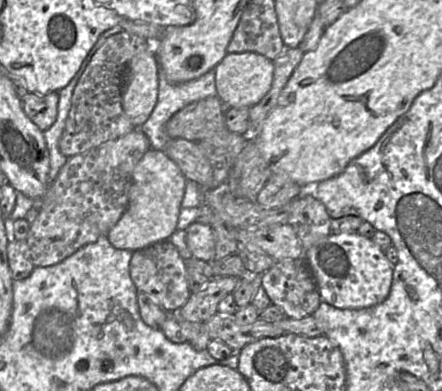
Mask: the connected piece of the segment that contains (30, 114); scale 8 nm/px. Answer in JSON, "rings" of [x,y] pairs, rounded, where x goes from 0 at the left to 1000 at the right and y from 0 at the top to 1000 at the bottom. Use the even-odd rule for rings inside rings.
{"rings":[[[63,235],[50,271],[59,297],[93,332],[111,330],[129,302],[131,238],[86,243]]]}

